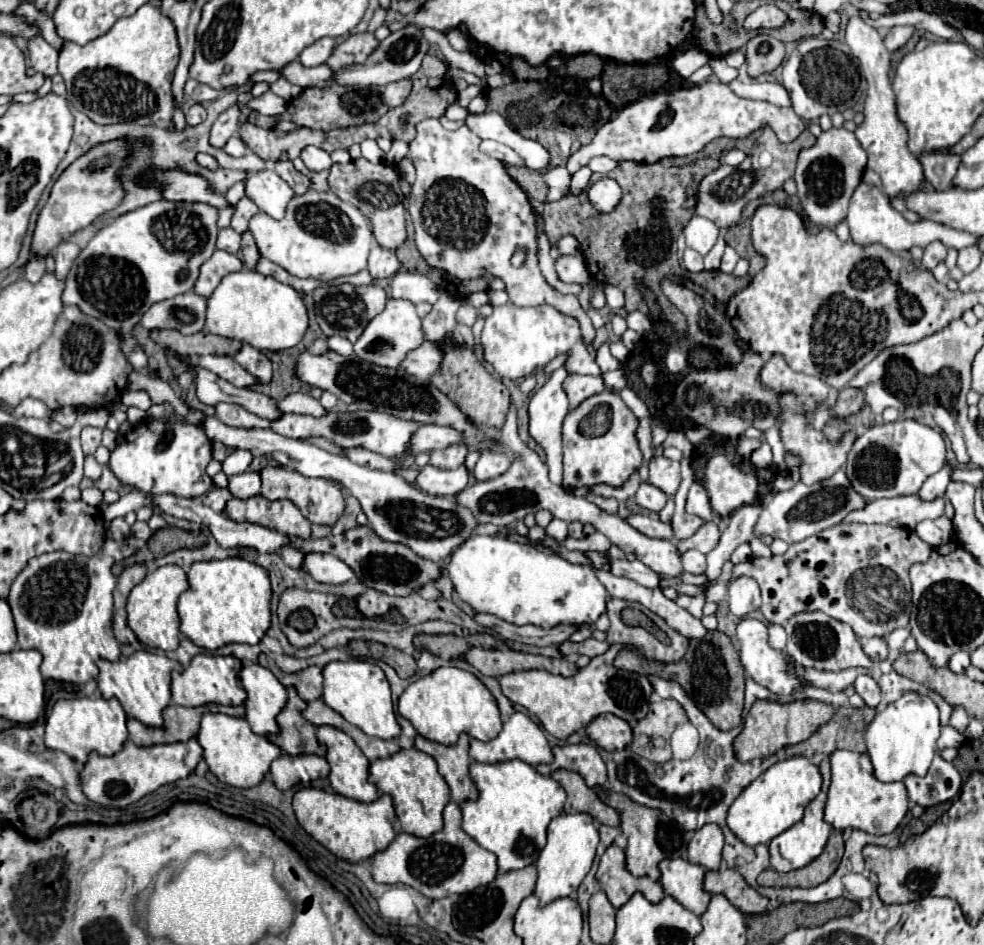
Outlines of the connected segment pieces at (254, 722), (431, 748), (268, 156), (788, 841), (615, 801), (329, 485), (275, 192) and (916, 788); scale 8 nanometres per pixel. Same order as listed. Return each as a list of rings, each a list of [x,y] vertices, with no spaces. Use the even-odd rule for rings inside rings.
[[[251,664],[239,672],[241,686],[247,690],[247,722],[255,734],[267,736],[277,734],[277,714],[283,710],[287,702],[285,686],[271,674],[271,670]]]
[[[461,734],[457,744],[453,746],[443,746],[443,744],[439,746],[437,742],[417,736],[415,748],[435,758],[439,766],[439,774],[445,778],[445,782],[451,788],[453,802],[463,804],[465,800],[479,798],[479,792],[469,776],[471,758],[469,758],[469,736],[467,734]]]
[[[251,122],[239,128],[239,138],[249,150],[263,160],[295,160],[305,146],[317,146],[325,140],[325,132],[311,128],[297,128],[293,132],[265,130]]]
[[[825,758],[821,764],[819,764],[819,770],[821,770],[821,776],[823,776],[823,788],[819,792],[819,796],[805,808],[805,816],[795,824],[791,826],[789,830],[785,830],[783,834],[775,836],[771,840],[771,868],[777,870],[777,872],[791,872],[791,870],[797,870],[797,868],[803,868],[807,866],[809,862],[813,862],[825,848],[827,844],[827,838],[831,834],[831,826],[823,820],[823,808],[825,808],[825,800],[827,800],[827,792],[829,792],[829,784],[831,784],[831,764],[829,764],[829,758]]]
[[[611,794],[609,806],[621,814],[621,830],[629,838],[627,844],[627,870],[633,876],[649,876],[651,880],[659,880],[659,862],[665,858],[659,844],[657,844],[657,824],[659,824],[659,810],[651,810],[647,806],[639,806],[637,802],[629,800],[625,794]]]
[[[267,466],[259,474],[261,474],[261,480],[263,480],[261,496],[265,496],[267,500],[291,500],[301,510],[301,514],[313,524],[333,526],[341,518],[341,514],[347,506],[341,488],[333,480],[307,478],[307,476],[303,476],[295,470],[287,470],[287,468],[281,468],[281,466],[277,466],[277,468]]]
[[[261,170],[245,180],[245,194],[271,218],[279,220],[285,214],[287,202],[295,196],[291,186],[273,170]]]
[[[939,754],[933,758],[933,764],[927,776],[919,778],[909,774],[903,784],[907,786],[909,800],[921,806],[935,806],[959,794],[961,790],[961,776],[951,762],[945,762]]]

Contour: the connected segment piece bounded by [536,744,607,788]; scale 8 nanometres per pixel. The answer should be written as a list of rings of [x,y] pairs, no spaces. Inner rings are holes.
[[[567,744],[567,746],[555,746],[553,748],[555,760],[551,767],[541,764],[536,767],[536,771],[541,775],[550,775],[552,770],[571,770],[583,776],[585,784],[589,788],[593,786],[603,786],[607,782],[607,768],[605,762],[601,760],[599,752],[591,744]]]

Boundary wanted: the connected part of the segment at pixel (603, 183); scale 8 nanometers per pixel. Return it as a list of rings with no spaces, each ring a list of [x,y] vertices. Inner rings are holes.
[[[603,178],[603,180],[595,182],[595,184],[591,184],[587,192],[589,192],[591,204],[599,212],[611,212],[617,206],[617,202],[621,200],[621,188],[611,178]]]

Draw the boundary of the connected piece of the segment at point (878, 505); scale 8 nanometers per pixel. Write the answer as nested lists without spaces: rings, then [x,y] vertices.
[[[899,496],[899,498],[879,498],[867,502],[863,510],[853,510],[843,520],[845,524],[891,524],[899,528],[915,528],[917,522],[925,518],[943,516],[945,498],[933,502],[923,502],[917,496]]]

